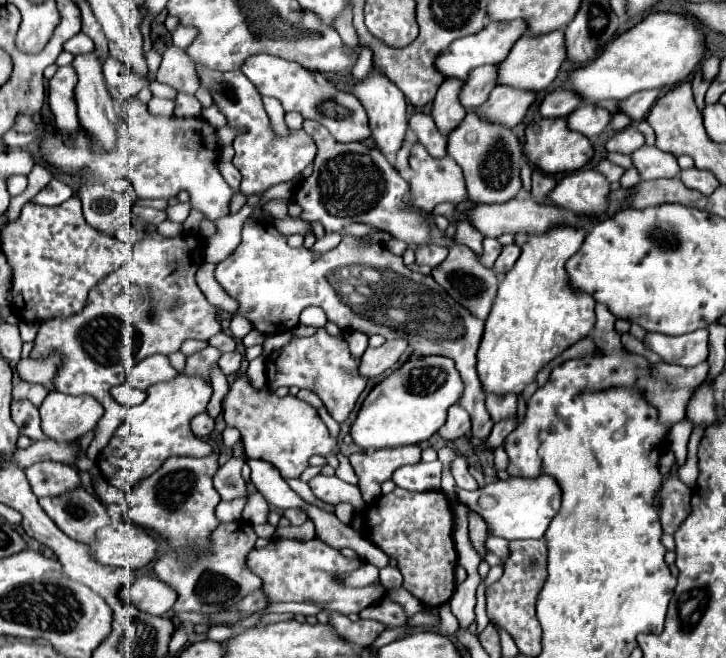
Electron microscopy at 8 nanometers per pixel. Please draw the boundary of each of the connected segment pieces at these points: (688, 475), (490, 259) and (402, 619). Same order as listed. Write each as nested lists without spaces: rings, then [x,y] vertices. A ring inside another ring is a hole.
[[[691,434],[687,460],[685,460],[685,464],[679,468],[679,478],[681,478],[689,488],[695,488],[695,482],[697,482],[697,476],[699,476],[699,468],[697,468],[697,448],[699,448],[697,434]]]
[[[485,238],[485,242],[483,242],[483,254],[479,256],[481,264],[487,266],[487,268],[491,268],[493,262],[497,260],[501,248],[503,248],[503,246],[497,242],[497,238]]]
[[[385,596],[385,598],[381,598],[381,602],[377,602],[377,604],[369,606],[369,608],[365,608],[359,616],[361,616],[361,618],[379,620],[379,622],[387,624],[387,628],[403,626],[403,624],[409,620],[409,616],[405,614],[403,606],[401,606],[401,604],[397,604],[397,602],[393,602],[393,600],[391,600],[391,598],[387,598],[387,596]]]

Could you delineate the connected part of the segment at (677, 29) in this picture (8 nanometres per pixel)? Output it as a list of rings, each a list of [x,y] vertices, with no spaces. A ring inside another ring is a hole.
[[[655,12],[609,42],[609,46],[601,50],[601,56],[597,56],[597,60],[575,70],[569,78],[569,84],[589,104],[607,98],[623,100],[635,92],[649,88],[669,88],[685,82],[701,66],[707,54],[705,40],[707,34],[693,16]]]

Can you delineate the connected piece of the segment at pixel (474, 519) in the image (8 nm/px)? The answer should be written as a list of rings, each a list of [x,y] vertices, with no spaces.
[[[473,510],[467,512],[467,518],[469,518],[469,536],[471,536],[471,542],[473,542],[475,550],[477,550],[481,556],[485,556],[485,536],[489,534],[489,532],[487,532],[487,524],[485,524],[485,520],[483,520],[477,512],[473,512]]]

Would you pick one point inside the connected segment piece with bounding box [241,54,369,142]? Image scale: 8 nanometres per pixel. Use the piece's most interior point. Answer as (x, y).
(309, 93)

